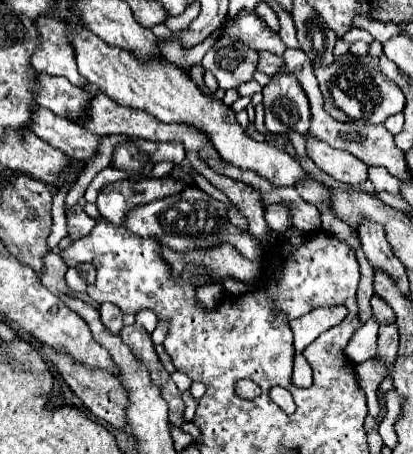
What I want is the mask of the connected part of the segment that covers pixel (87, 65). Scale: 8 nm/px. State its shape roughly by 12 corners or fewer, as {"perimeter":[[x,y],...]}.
{"perimeter":[[86,27],[70,31],[78,73],[112,101],[188,123],[224,161],[276,189],[310,177],[250,139],[234,111],[168,61],[138,65]]}

